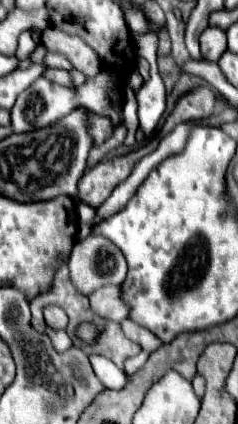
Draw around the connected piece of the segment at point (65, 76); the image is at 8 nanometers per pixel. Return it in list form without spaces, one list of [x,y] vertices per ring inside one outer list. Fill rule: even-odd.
[[[49,69],[45,72],[45,78],[49,78],[51,82],[61,84],[63,86],[69,86],[69,88],[75,88],[71,79],[71,74],[68,71],[61,69]]]

